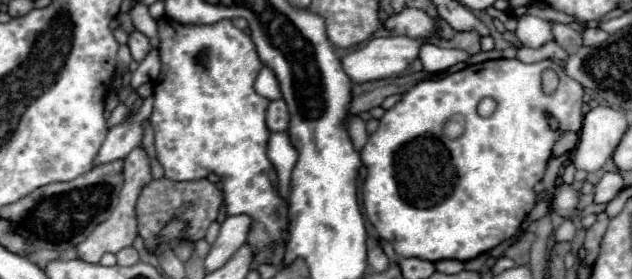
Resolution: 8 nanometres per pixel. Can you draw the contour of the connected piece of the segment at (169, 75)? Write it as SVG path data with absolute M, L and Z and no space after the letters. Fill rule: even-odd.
M160 17L156 23L160 35L158 53L162 71L160 81L154 85L154 111L150 123L156 133L156 157L164 169L164 177L172 181L196 181L216 173L224 185L222 191L228 215L246 213L254 219L248 233L248 243L256 251L270 241L278 243L288 227L288 207L278 195L276 173L266 157L270 131L264 117L270 101L254 91L254 79L258 77L262 63L256 55L252 39L244 31L236 29L228 19L214 25L192 25L176 23L170 17Z

